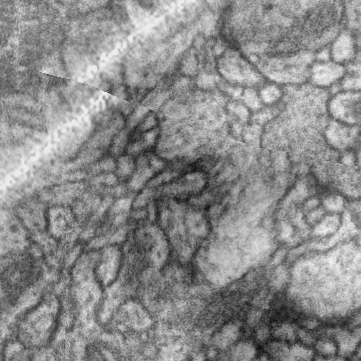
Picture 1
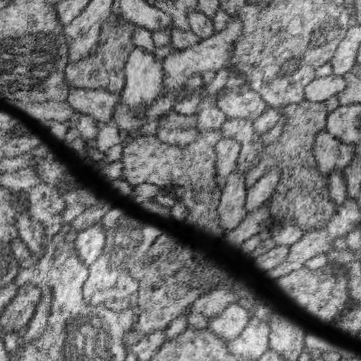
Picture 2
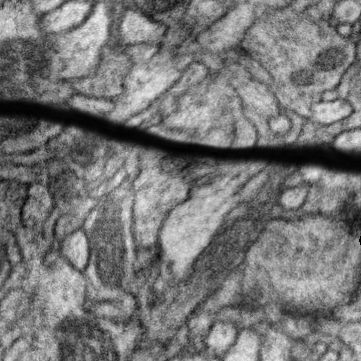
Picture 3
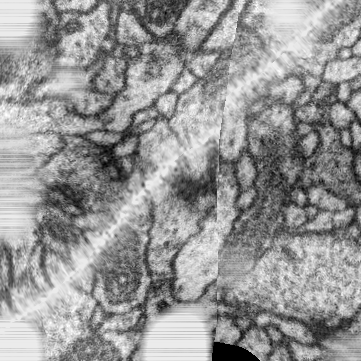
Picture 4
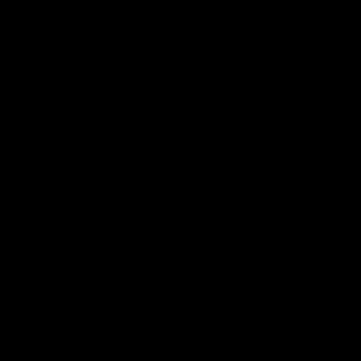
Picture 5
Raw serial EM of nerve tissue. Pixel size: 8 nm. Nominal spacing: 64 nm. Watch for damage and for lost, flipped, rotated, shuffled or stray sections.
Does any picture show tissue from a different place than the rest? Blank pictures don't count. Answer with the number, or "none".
none

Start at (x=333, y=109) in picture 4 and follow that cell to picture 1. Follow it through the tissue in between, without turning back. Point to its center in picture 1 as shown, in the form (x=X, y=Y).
(x=342, y=137)

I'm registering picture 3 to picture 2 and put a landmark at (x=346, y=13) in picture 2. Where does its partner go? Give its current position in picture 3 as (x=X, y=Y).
(x=353, y=42)

